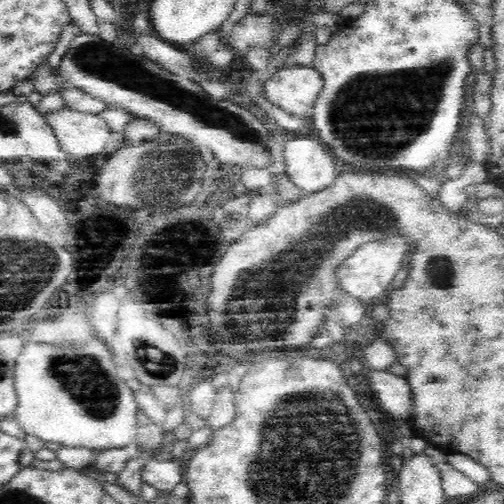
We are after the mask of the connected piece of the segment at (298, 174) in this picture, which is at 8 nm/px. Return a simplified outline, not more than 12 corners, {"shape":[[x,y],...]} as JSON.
{"shape":[[316,138],[284,146],[288,180],[307,195],[332,186],[341,168]]}

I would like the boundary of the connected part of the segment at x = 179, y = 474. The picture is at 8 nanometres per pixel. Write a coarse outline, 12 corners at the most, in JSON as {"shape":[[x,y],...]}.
{"shape":[[154,459],[143,482],[171,492],[185,483],[185,469],[175,460]]}

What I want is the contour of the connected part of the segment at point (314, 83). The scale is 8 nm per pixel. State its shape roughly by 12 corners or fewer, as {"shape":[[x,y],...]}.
{"shape":[[292,64],[265,84],[264,97],[309,122],[322,89],[316,69]]}

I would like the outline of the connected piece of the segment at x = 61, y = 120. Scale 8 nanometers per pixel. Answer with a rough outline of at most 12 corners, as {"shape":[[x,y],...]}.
{"shape":[[100,113],[44,115],[62,149],[104,155],[111,130]]}

